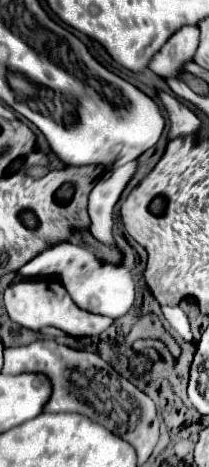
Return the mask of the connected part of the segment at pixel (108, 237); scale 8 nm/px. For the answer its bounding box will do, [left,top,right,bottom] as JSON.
[88,161,136,247]

